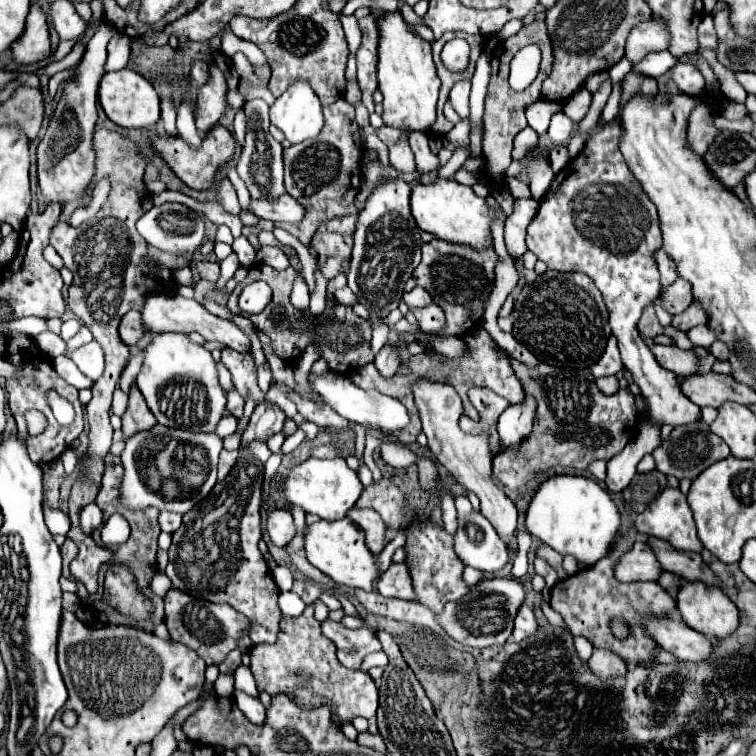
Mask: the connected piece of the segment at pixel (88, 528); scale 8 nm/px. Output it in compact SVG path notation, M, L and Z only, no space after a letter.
M89 503L81 509L81 529L85 535L91 535L93 529L97 529L101 523L103 523L103 515L101 515L101 509L95 505L95 503Z

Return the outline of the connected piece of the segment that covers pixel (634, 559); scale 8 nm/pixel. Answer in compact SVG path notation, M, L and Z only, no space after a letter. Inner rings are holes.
M635 541L633 549L621 557L615 567L617 579L629 581L657 581L663 573L663 567L657 563L653 549L647 541Z

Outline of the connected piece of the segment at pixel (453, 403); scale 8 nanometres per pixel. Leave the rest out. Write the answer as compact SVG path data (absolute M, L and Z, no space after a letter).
M417 381L413 385L415 405L421 415L423 433L429 439L429 449L435 455L435 459L453 475L453 479L463 485L467 491L473 491L481 501L481 513L489 519L489 523L495 527L495 531L501 535L501 539L513 547L515 545L515 517L517 509L513 501L503 493L501 487L497 487L491 479L491 451L489 451L489 439L485 435L469 435L459 429L459 417L463 415L461 397L457 391L443 383L431 383L431 381Z

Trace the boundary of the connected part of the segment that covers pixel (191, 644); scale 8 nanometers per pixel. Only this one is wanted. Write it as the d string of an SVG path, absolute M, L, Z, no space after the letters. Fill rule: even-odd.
M171 589L165 595L165 625L173 641L193 649L207 665L219 665L229 651L237 649L237 641L249 633L249 619L245 621L245 615L231 605L199 601L177 589Z

